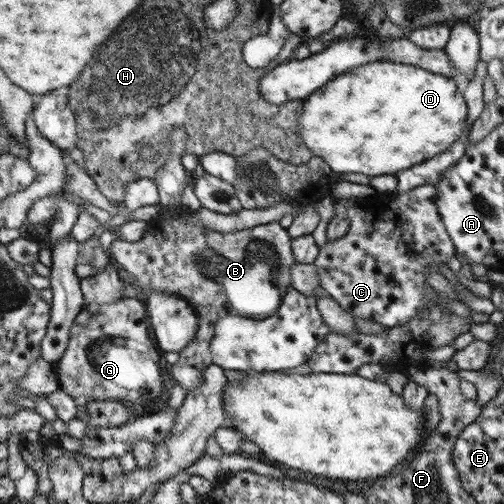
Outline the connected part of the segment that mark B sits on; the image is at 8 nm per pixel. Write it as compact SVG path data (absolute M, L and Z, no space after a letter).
M179 206L173 209L174 216L161 221L150 221L146 231L137 242L115 239L108 247L108 257L117 267L128 272L141 286L158 290L161 294L181 297L187 301L198 318L196 333L191 342L178 352L178 360L171 365L171 378L182 386L186 394L202 381L202 368L212 363L208 349L214 324L219 318L229 315L243 318L264 319L276 312L286 290L292 288L290 266L296 263L290 249L291 237L278 221L259 224L229 233L219 233L185 221L188 210Z

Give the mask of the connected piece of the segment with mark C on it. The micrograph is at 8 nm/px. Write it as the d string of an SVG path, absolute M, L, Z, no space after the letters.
M421 185L416 186L413 190L408 192L395 192L396 196L391 196L386 192L376 192L370 199L363 199L361 202L357 201L357 206L344 204L345 200L335 200L334 210L336 216L344 216L348 222L347 232L337 240L327 240L326 243L319 248L315 260L312 262L316 266L316 271L318 274L318 281L323 288L327 291L329 297L331 297L337 304L348 312L353 318L368 318L373 322L378 322L384 327L389 328L391 326L401 326L407 321L411 320L422 314L426 304L433 302L431 298L430 286L425 282L426 274L430 268L432 270L438 270L439 265L437 264L447 264L447 261L451 256L454 256L454 248L450 238L447 236L446 230L444 229L443 223L441 222L438 210L435 204L435 185Z

